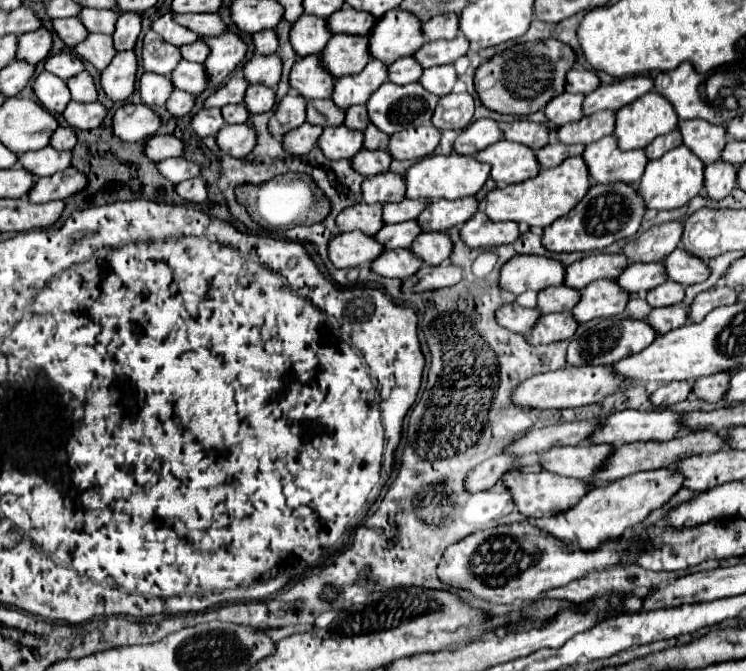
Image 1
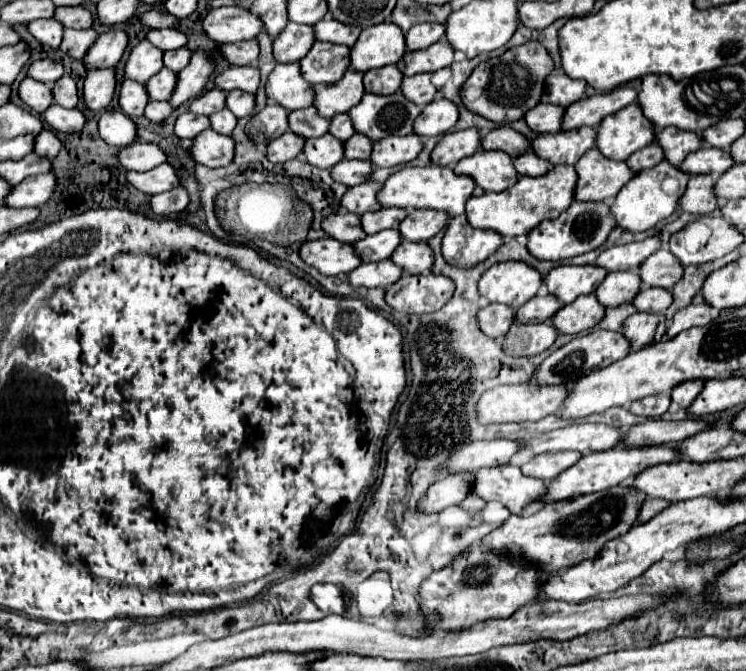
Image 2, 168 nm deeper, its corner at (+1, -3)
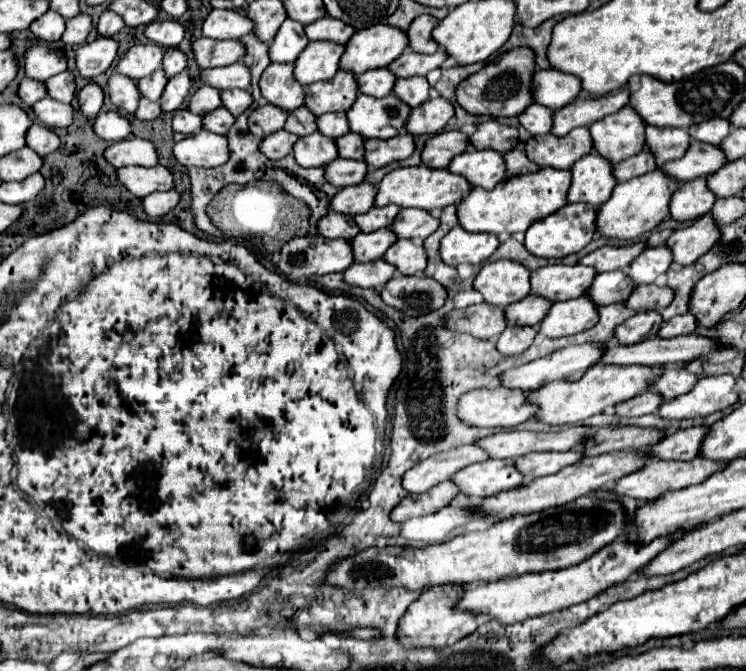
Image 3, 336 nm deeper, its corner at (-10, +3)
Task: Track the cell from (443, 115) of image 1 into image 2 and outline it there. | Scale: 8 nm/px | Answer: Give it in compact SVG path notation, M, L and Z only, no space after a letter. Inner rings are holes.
M445 98L429 102L413 124L413 134L417 136L439 136L449 132L459 118L457 106Z

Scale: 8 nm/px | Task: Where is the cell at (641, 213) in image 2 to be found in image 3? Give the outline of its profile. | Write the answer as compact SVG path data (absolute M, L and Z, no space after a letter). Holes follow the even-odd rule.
M660 168L642 174L640 178L630 178L628 182L620 182L614 188L612 198L598 208L598 218L596 218L598 232L606 238L620 238L620 240L632 240L642 234L648 234L668 216L668 206L676 186L680 186L680 182L664 174L664 170Z

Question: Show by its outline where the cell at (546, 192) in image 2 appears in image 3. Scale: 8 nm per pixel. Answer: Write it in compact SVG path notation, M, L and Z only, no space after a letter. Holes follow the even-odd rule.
M544 168L536 174L512 176L500 182L494 190L472 188L472 192L458 204L460 226L468 232L488 232L488 234L516 234L528 230L532 222L546 218L560 206L568 204L568 186L572 184L570 170Z

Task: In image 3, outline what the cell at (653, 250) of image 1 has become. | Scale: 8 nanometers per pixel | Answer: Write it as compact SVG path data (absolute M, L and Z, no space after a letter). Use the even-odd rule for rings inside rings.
M634 242L628 246L602 246L592 254L586 254L580 264L594 266L596 272L610 272L610 270L628 270L632 260L648 248L648 242Z

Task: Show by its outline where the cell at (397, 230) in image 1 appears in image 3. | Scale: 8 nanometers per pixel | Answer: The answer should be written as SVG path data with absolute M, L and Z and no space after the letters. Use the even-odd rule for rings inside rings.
M382 228L370 234L360 232L354 240L350 240L352 244L352 252L354 252L354 260L356 262L374 262L380 260L382 254L386 254L386 250L396 242L396 234L392 234L390 228Z

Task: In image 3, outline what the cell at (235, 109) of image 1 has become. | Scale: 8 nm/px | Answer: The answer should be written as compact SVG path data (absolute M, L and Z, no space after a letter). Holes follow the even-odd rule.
M222 106L222 108L216 108L214 112L204 116L204 126L202 128L210 130L210 132L216 132L216 134L228 134L234 120L236 118L232 114L228 114L228 110L224 110L224 106Z

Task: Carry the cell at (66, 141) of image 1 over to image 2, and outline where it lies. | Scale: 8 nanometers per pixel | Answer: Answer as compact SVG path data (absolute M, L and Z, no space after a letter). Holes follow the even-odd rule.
M41 130L35 136L35 146L33 146L35 154L53 160L53 156L57 156L59 150L61 150L61 142L59 142L59 138L51 130Z

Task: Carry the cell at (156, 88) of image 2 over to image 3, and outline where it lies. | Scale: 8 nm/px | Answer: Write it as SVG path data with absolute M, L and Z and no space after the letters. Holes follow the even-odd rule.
M156 70L154 74L138 80L138 90L142 96L146 96L148 100L156 102L162 92L164 92L164 86L168 84L168 78L164 78L164 70Z

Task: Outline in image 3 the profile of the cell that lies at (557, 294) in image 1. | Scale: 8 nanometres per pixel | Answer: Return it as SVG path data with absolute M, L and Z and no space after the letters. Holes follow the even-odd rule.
M530 294L524 300L510 304L506 308L506 318L508 318L508 324L516 322L518 326L536 326L544 320L544 316L548 314L550 308L552 308L552 304L548 302L548 298Z

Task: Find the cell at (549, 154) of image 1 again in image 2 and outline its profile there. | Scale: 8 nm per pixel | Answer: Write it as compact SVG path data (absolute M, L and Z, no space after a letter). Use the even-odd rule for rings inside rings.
M521 154L513 160L513 166L519 176L541 176L551 168L549 162L537 158L535 154Z

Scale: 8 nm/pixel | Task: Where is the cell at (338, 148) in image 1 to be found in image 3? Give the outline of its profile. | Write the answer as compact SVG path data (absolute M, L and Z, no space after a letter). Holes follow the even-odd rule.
M314 132L296 142L294 158L304 168L328 166L328 162L338 158L336 142L332 138L324 138L324 134L320 134L320 132Z

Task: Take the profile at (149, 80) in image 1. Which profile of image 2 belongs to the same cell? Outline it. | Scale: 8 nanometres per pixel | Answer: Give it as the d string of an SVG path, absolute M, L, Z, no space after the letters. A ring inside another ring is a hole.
M123 80L121 88L119 88L119 106L121 110L129 116L141 116L145 102L149 102L149 98L145 98L145 88L143 84L137 84L135 80Z

